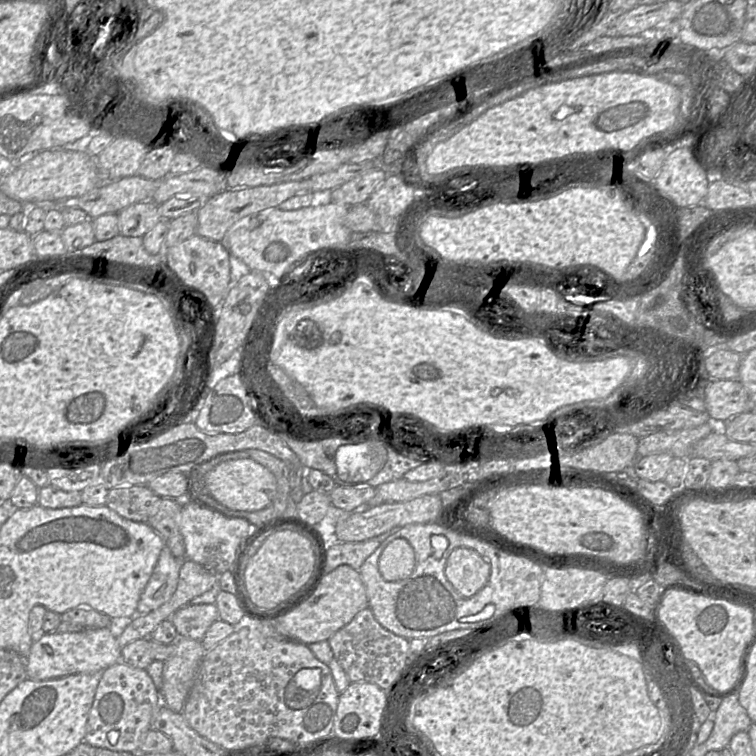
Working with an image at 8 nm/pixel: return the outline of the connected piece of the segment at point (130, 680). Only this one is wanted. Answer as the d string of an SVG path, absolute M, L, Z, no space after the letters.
M122 661L104 670L89 711L84 742L113 751L139 753L143 737L151 729L151 719L162 706L160 692L145 669L134 668Z

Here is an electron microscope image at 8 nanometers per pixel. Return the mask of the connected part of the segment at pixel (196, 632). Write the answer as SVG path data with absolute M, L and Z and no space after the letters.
M187 604L178 609L169 620L179 638L201 641L208 628L219 619L216 604Z

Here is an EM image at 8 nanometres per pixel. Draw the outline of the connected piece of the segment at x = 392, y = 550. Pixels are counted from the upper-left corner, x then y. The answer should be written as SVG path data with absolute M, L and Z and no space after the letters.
M394 539L379 558L379 572L387 582L397 582L409 577L416 567L416 554L409 542Z

